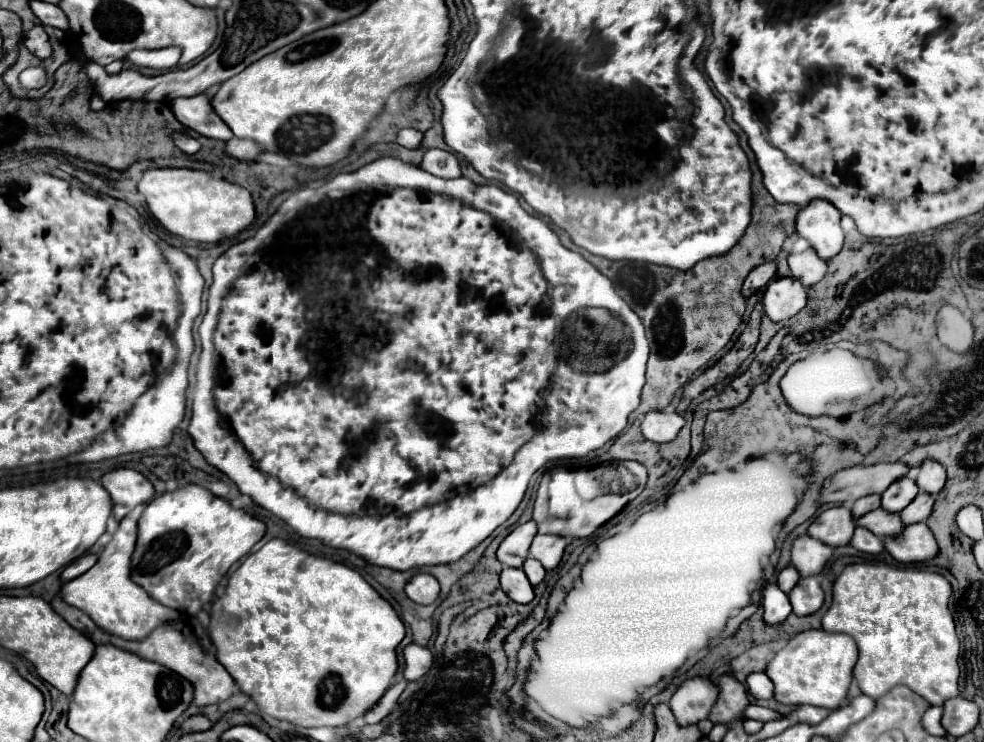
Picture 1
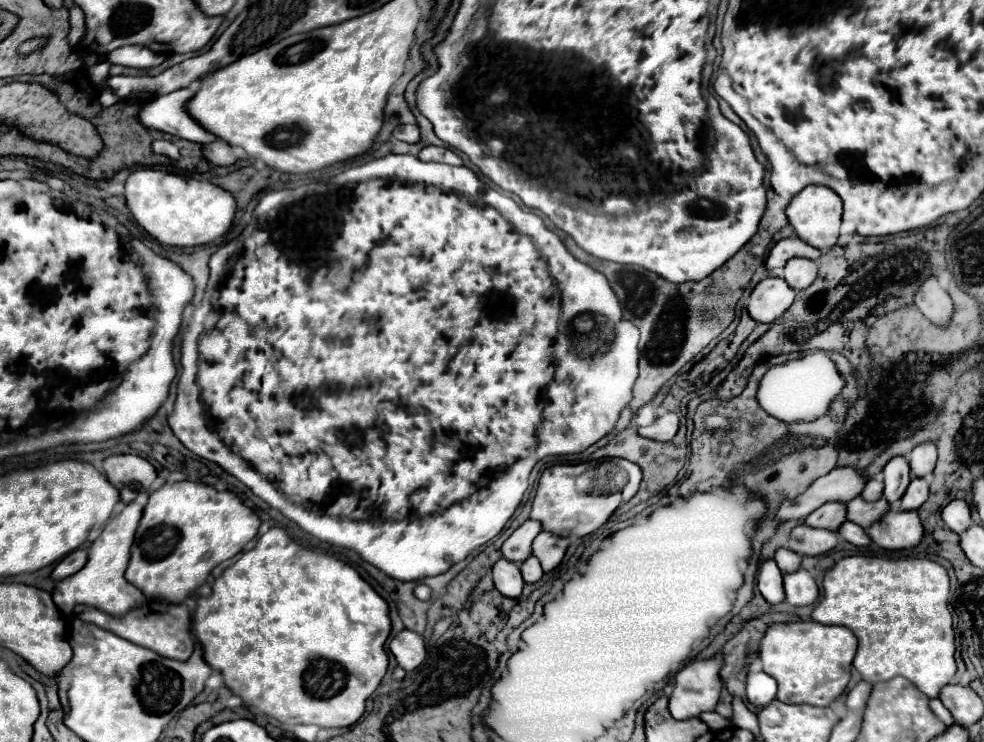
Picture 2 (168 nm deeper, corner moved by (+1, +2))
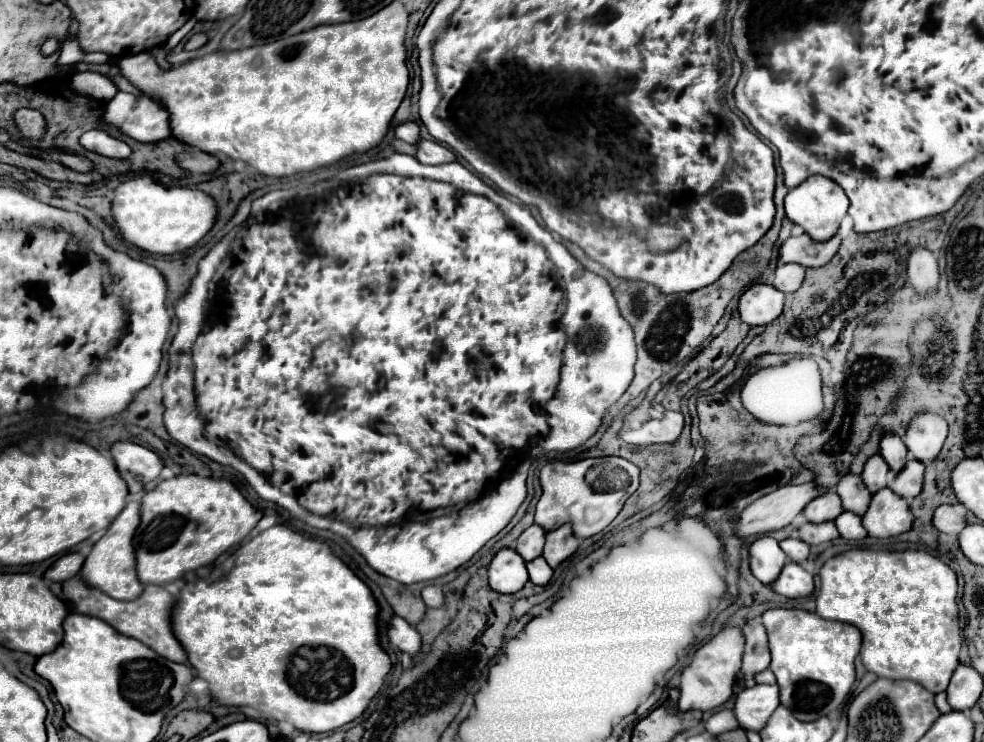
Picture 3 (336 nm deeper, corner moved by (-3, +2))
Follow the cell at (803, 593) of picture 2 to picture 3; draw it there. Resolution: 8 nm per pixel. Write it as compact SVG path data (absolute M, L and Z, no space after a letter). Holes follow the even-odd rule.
M788 561L782 569L782 573L778 575L776 581L772 581L772 591L790 597L790 599L798 599L798 597L806 597L814 591L814 579L808 571L804 571L802 565Z

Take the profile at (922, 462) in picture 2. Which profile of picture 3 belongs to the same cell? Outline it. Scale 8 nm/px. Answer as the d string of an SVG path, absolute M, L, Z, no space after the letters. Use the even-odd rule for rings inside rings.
M924 411L916 413L910 419L904 443L912 457L916 457L922 463L930 463L940 453L946 435L948 435L948 423L944 421L944 417Z

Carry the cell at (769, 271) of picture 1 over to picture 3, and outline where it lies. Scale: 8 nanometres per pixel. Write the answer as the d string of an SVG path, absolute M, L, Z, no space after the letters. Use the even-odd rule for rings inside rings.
M806 233L798 237L790 237L780 247L780 257L784 263L800 263L804 267L822 267L826 265L840 247L840 235L834 235L832 239L820 243L812 241Z

